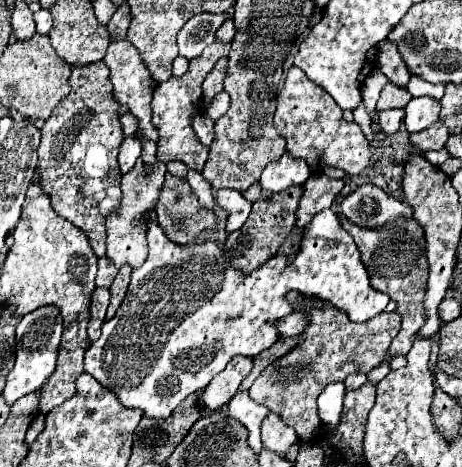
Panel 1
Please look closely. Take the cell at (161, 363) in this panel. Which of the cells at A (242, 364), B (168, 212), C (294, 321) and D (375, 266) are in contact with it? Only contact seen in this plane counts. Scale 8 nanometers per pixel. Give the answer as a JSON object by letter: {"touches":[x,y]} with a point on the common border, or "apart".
{"A":{"touches":[224,368]},"B":{"touches":[168,237]},"C":{"touches":[278,319]},"D":{"touches":[362,259]}}

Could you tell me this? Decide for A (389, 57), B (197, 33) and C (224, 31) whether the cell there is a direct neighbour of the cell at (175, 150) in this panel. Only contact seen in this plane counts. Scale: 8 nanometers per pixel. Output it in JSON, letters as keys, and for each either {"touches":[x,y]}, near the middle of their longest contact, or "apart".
{"A":"apart","B":{"touches":[202,51]},"C":{"touches":[221,42]}}

